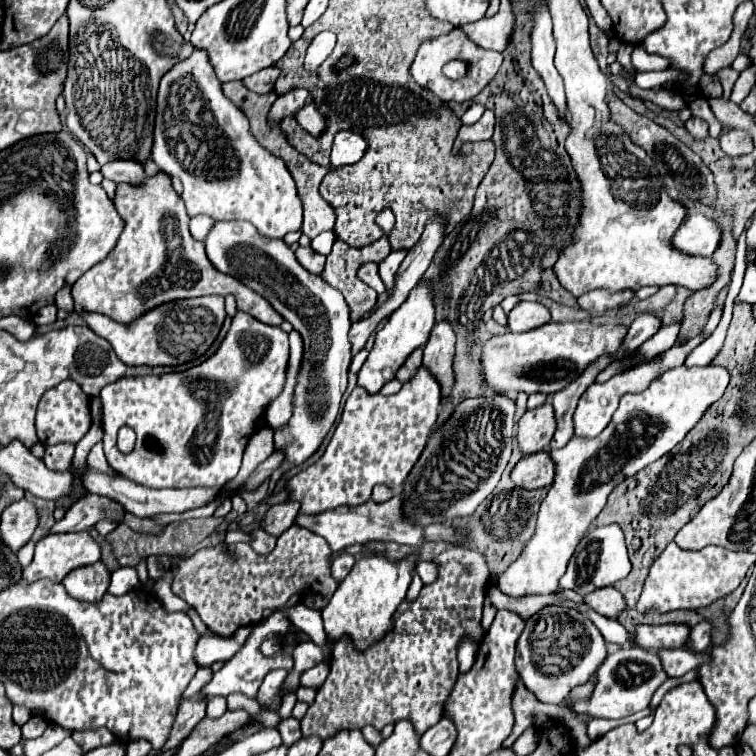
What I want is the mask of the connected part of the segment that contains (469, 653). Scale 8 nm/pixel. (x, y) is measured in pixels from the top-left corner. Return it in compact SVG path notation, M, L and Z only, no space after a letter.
M461 639L457 653L459 653L459 673L467 673L475 663L477 645L473 645L473 641L469 641L469 639Z

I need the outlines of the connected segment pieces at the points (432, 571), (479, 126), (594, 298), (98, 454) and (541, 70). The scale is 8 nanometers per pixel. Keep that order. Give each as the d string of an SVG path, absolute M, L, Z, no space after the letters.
M419 561L415 565L415 571L417 571L417 575L421 577L423 583L431 583L437 577L437 565L433 561Z
M485 111L483 117L475 125L463 125L454 142L453 154L456 155L460 152L465 141L487 141L487 139L491 139L493 125L495 125L495 115L491 111Z
M589 291L585 295L581 295L577 299L579 307L581 309L587 309L587 311L609 311L617 305L623 305L627 301L633 299L633 293L631 291L623 291L623 293L611 293L611 291Z
M102 442L97 443L97 445L91 449L91 453L89 453L89 457L87 457L87 463L91 463L93 469L101 469L101 471L113 475L113 471L105 465L105 455L103 455Z
M539 5L533 13L535 29L533 29L533 67L539 73L539 77L545 83L545 89L549 93L549 99L553 101L557 113L561 119L567 117L567 105L565 105L565 91L561 75L557 73L553 65L555 55L555 41L551 33L551 15L547 7Z

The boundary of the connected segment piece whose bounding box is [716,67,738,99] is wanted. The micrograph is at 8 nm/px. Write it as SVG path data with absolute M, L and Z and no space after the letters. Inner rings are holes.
M726 67L719 70L716 75L719 77L719 80L723 87L723 97L725 99L729 99L733 85L738 78L738 72L731 67Z

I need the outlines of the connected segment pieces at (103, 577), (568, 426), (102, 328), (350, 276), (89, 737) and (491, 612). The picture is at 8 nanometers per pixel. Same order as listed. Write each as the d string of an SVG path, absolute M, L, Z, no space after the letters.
M97 561L89 567L73 569L73 573L69 573L63 579L63 585L71 597L87 603L97 603L107 593L109 581L111 581L111 573L107 565L103 561Z
M603 357L601 361L597 361L597 365L593 365L593 369L589 369L589 373L583 373L581 377L577 377L577 381L573 381L573 385L567 385L565 389L561 389L553 395L557 431L555 431L547 451L557 449L557 447L565 447L567 441L573 437L573 413L575 413L577 401L583 395L583 391L595 381L595 375L605 369L607 363L609 363L609 357Z
M209 295L199 299L185 299L173 301L169 305L161 305L161 309L153 309L153 313L145 313L141 321L133 321L129 329L109 321L109 317L101 315L81 315L89 327L103 339L111 343L117 357L125 365L147 365L147 367L175 367L189 363L201 355L215 343L223 321L225 321L225 307L223 297Z
M383 237L381 241L377 241L377 243L373 243L373 245L363 247L363 249L355 249L355 247L351 247L351 245L345 245L345 241L335 241L333 251L331 251L329 257L327 257L327 263L325 263L325 269L323 269L321 277L323 277L329 285L333 285L335 289L339 289L339 291L343 293L343 297L345 297L349 309L351 309L351 321L363 319L367 313L373 311L373 307L375 307L375 303L377 303L377 293L375 293L371 287L367 287L363 281L359 281L359 277L355 277L357 269L359 269L363 263L367 263L367 261L379 263L379 261L383 261L389 253L391 253L391 249L389 249L389 243L385 241L385 237Z
M101 727L101 729L87 729L87 731L75 731L73 733L73 739L81 745L83 751L91 751L95 747L101 747L101 745L107 745L113 741L113 735L109 729Z
M485 598L481 620L481 625L485 631L490 628L496 613L497 609L491 604L491 602L487 598Z

